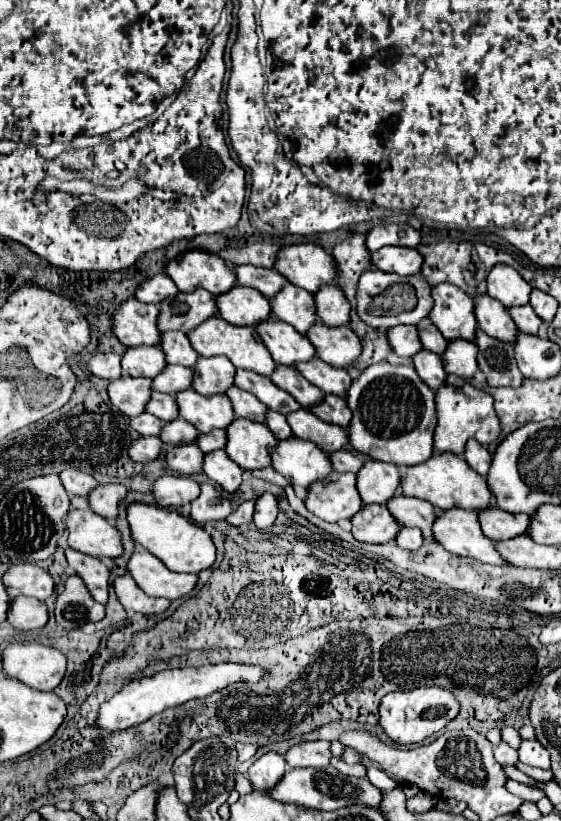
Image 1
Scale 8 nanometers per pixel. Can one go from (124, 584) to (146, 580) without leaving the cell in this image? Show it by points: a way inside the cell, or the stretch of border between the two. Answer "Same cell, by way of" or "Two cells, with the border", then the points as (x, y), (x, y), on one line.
Two cells, with the border (127, 571), (128, 575), (133, 577), (137, 586), (147, 596), (168, 598), (171, 601)

